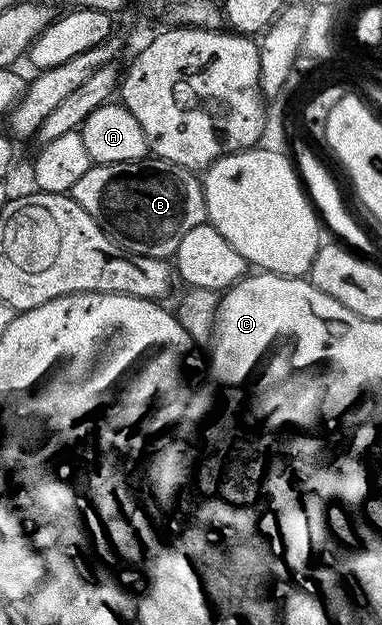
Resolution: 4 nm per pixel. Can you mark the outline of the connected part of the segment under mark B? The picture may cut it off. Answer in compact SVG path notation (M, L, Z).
M154 156L141 162L118 162L117 164L100 162L90 166L85 176L81 176L77 184L73 184L69 193L71 199L81 204L81 208L85 208L85 212L89 212L89 216L97 220L99 227L105 230L124 252L170 259L174 255L177 244L181 244L185 232L207 222L203 183L191 174L194 173L190 169L177 168L175 163L164 162L162 158Z

